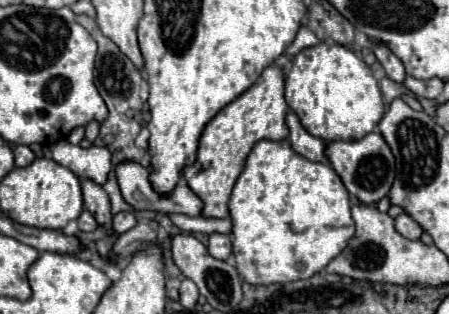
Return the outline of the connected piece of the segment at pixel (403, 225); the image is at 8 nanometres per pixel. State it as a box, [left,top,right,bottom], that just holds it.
[394,213,422,239]

